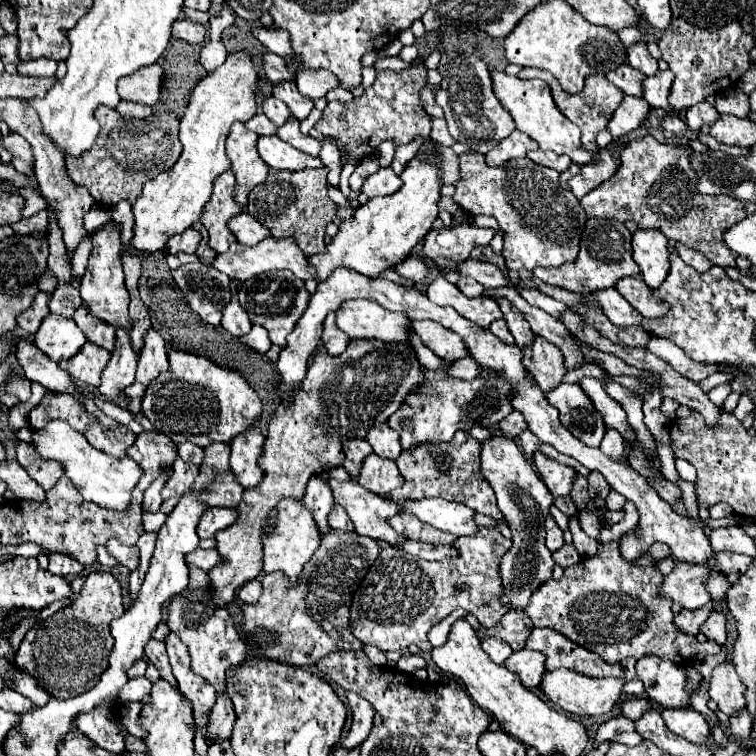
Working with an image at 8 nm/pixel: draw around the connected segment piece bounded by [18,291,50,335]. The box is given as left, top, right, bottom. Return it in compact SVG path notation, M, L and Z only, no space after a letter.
M40 291L40 293L36 295L32 307L26 309L22 315L18 315L18 327L22 327L22 329L24 329L26 333L30 333L30 335L32 335L34 331L38 331L42 319L48 315L48 299L50 299L50 295L46 295L46 293Z

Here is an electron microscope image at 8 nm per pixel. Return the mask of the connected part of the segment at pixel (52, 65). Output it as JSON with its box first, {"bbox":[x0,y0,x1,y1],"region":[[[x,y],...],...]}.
{"bbox":[18,59,56,77],"region":[[[36,59],[18,63],[18,73],[32,75],[32,77],[54,77],[56,75],[56,61],[54,59]]]}

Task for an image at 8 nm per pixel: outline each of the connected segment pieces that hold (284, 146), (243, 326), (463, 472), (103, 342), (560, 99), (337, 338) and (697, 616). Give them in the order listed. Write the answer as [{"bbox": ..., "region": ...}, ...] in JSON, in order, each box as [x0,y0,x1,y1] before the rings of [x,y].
[{"bbox":[258,135,324,171],"region":[[[276,135],[260,137],[258,139],[258,153],[274,169],[286,169],[286,171],[304,171],[304,169],[320,169],[324,163],[318,157],[306,155],[286,141],[278,139]]]},{"bbox":[222,281,252,337],"region":[[[232,281],[234,299],[232,299],[232,301],[224,307],[224,311],[222,311],[222,327],[224,327],[228,333],[232,333],[234,337],[242,337],[242,335],[246,335],[246,333],[250,331],[252,323],[250,323],[246,311],[240,307],[238,299],[236,299],[236,285],[238,285],[238,281]]]},{"bbox":[386,431,506,525],"region":[[[458,431],[454,439],[450,439],[448,443],[424,443],[422,447],[402,451],[402,455],[396,459],[396,465],[400,467],[404,485],[386,495],[386,499],[398,503],[402,499],[442,497],[446,501],[458,501],[462,505],[470,505],[474,511],[488,515],[500,525],[506,525],[506,519],[502,519],[502,511],[498,511],[492,487],[480,477],[478,457],[480,457],[480,443],[470,435],[466,435],[464,431]]]},{"bbox":[74,303,114,351],"region":[[[82,303],[76,309],[74,321],[82,329],[82,333],[88,337],[88,341],[92,341],[108,351],[114,349],[114,327],[110,327],[108,323],[102,323],[100,319],[94,319],[94,315],[90,315],[90,309],[86,307],[86,303]]]},{"bbox":[518,67,624,151],"region":[[[526,67],[526,69],[522,69],[522,71],[518,73],[518,77],[522,77],[522,79],[538,77],[538,79],[542,79],[542,81],[546,81],[546,83],[550,85],[550,89],[552,89],[552,97],[554,97],[558,109],[560,109],[560,111],[562,111],[562,113],[564,113],[564,115],[566,115],[574,125],[580,127],[580,131],[582,131],[582,147],[586,147],[586,151],[598,151],[596,135],[598,135],[602,129],[606,129],[610,117],[614,115],[618,103],[620,103],[622,97],[624,97],[622,91],[618,91],[618,87],[614,87],[614,85],[606,79],[606,75],[596,73],[596,75],[588,77],[586,83],[584,83],[584,89],[582,89],[580,93],[576,93],[576,95],[570,95],[570,93],[562,91],[560,83],[558,83],[558,81],[556,81],[548,71],[542,71],[542,69]]]},{"bbox":[322,313,350,355],"region":[[[330,313],[324,319],[322,343],[324,343],[326,351],[328,351],[328,355],[342,355],[342,351],[346,351],[346,347],[350,343],[346,333],[340,331],[340,327],[336,325],[336,313]]]},{"bbox":[676,601,714,635],"region":[[[710,601],[706,607],[700,607],[700,609],[692,609],[692,611],[682,611],[680,615],[676,615],[676,625],[684,631],[684,633],[690,633],[690,635],[696,635],[702,627],[702,623],[708,619],[708,615],[712,613],[714,609],[714,603]]]}]

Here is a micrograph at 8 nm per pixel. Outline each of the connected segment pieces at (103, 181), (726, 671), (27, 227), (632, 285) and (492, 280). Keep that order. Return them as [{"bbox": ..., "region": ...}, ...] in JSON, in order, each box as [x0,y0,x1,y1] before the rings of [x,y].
[{"bbox":[66,107,182,207],"region":[[[98,107],[94,117],[100,123],[100,133],[94,141],[94,147],[86,151],[86,155],[80,155],[80,159],[70,159],[66,169],[70,179],[88,187],[96,203],[104,207],[114,207],[122,199],[134,203],[142,193],[142,185],[158,173],[170,169],[182,153],[182,145],[178,141],[178,119],[172,113],[164,111],[148,117],[146,121],[128,121],[116,109]]]},{"bbox":[710,661,746,717],"region":[[[726,661],[714,667],[712,679],[710,679],[710,697],[718,703],[720,711],[724,711],[730,717],[740,715],[740,711],[746,709],[744,691],[746,691],[746,685],[738,679],[738,673],[734,671],[732,661]]]},{"bbox":[10,211,48,235],"region":[[[40,211],[28,219],[20,219],[18,223],[12,223],[10,227],[14,229],[14,233],[26,235],[26,233],[36,233],[36,231],[46,231],[46,223],[48,223],[48,211]]]},{"bbox":[616,277,668,317],"region":[[[624,277],[616,283],[618,293],[636,309],[642,317],[662,317],[668,313],[668,303],[656,299],[652,289],[642,281],[642,277]]]},{"bbox":[458,259,510,289],"region":[[[468,259],[464,261],[460,267],[458,267],[460,275],[464,277],[470,277],[476,279],[478,283],[482,283],[486,289],[492,289],[492,287],[504,287],[504,285],[510,285],[510,281],[500,273],[498,267],[490,265],[490,263],[480,263],[480,261],[474,261],[474,259]]]}]

